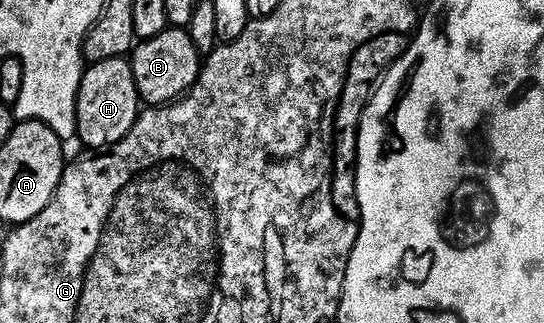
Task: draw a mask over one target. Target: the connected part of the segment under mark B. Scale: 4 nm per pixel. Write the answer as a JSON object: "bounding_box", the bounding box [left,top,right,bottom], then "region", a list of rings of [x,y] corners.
{"bounding_box":[128,27,202,105],"region":[[[164,27],[155,37],[140,40],[128,56],[131,73],[135,77],[137,98],[145,105],[164,105],[184,96],[197,82],[202,56],[195,49],[184,27]]]}

